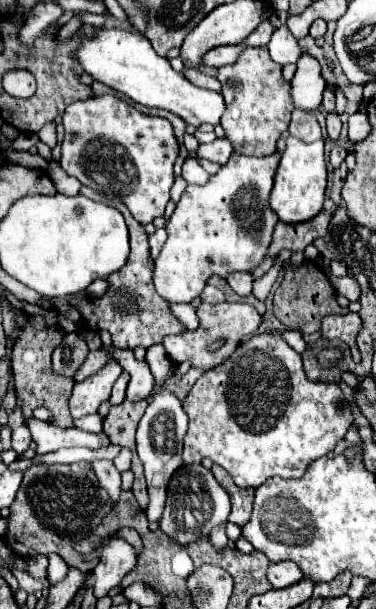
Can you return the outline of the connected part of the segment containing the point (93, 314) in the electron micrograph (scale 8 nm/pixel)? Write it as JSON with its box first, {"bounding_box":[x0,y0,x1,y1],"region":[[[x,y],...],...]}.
{"bounding_box":[55,200,185,349],"region":[[[111,200],[107,203],[123,213],[125,223],[129,227],[129,239],[131,239],[129,259],[119,271],[115,271],[107,277],[109,291],[101,299],[85,301],[83,305],[77,305],[77,301],[75,301],[73,305],[69,305],[67,297],[59,297],[59,299],[55,299],[57,311],[67,311],[67,309],[75,307],[81,313],[83,323],[87,323],[91,329],[107,329],[111,333],[113,345],[119,349],[135,349],[137,345],[151,347],[153,343],[161,343],[161,339],[169,333],[183,333],[185,327],[169,313],[165,299],[159,297],[159,293],[155,291],[153,261],[149,257],[149,243],[147,243],[145,229],[133,219],[133,215],[129,213],[129,209],[123,203]]]}

